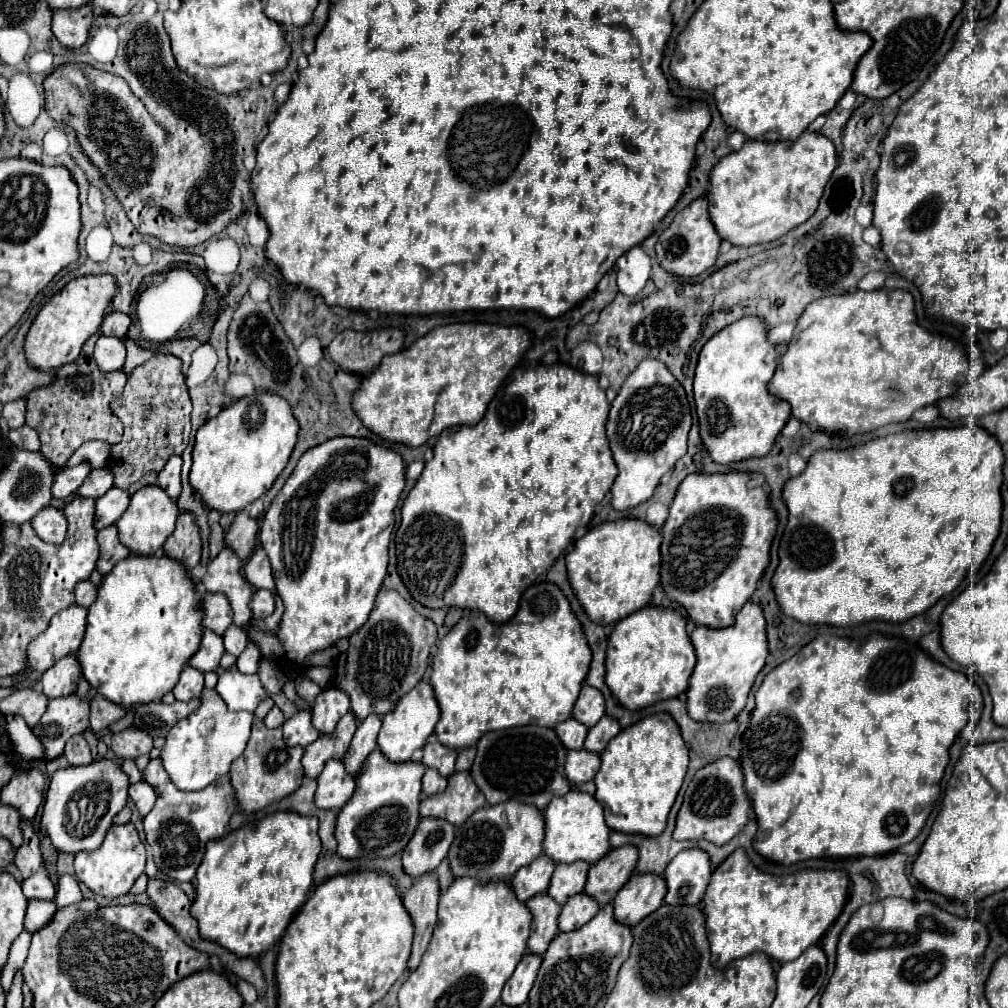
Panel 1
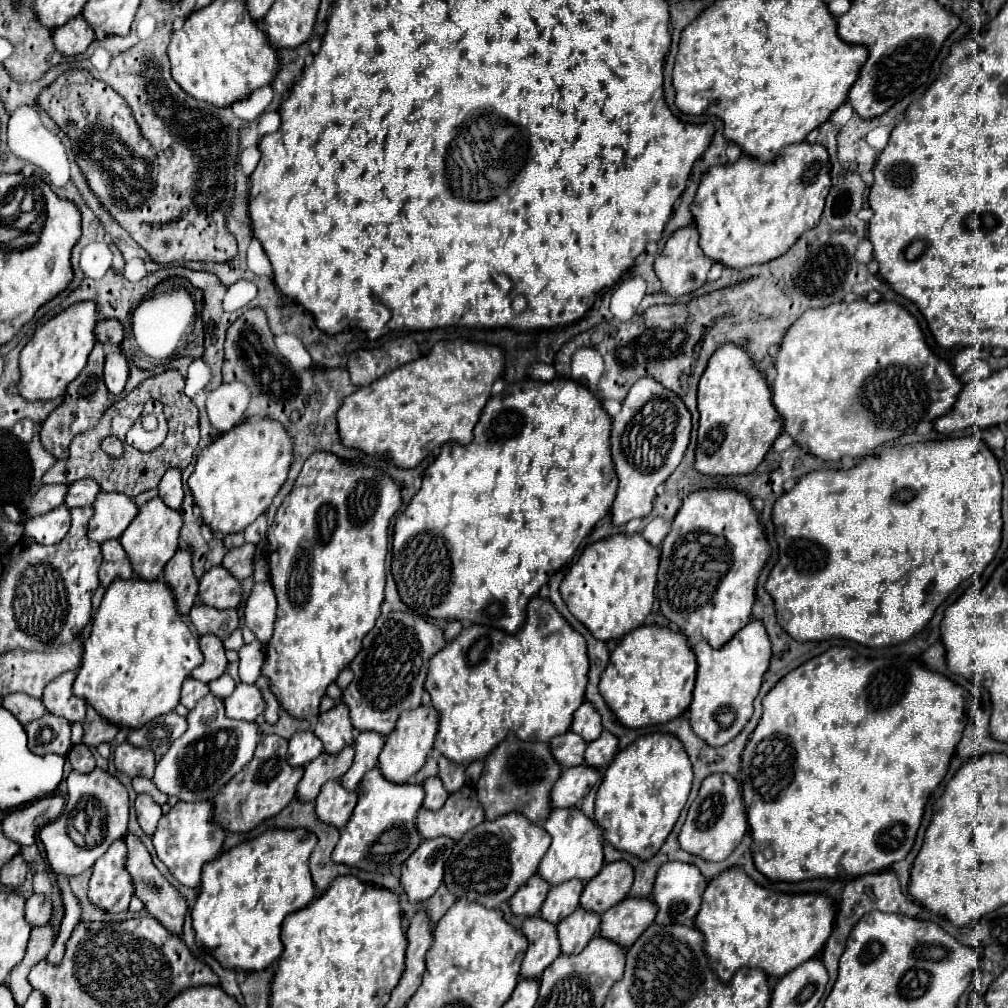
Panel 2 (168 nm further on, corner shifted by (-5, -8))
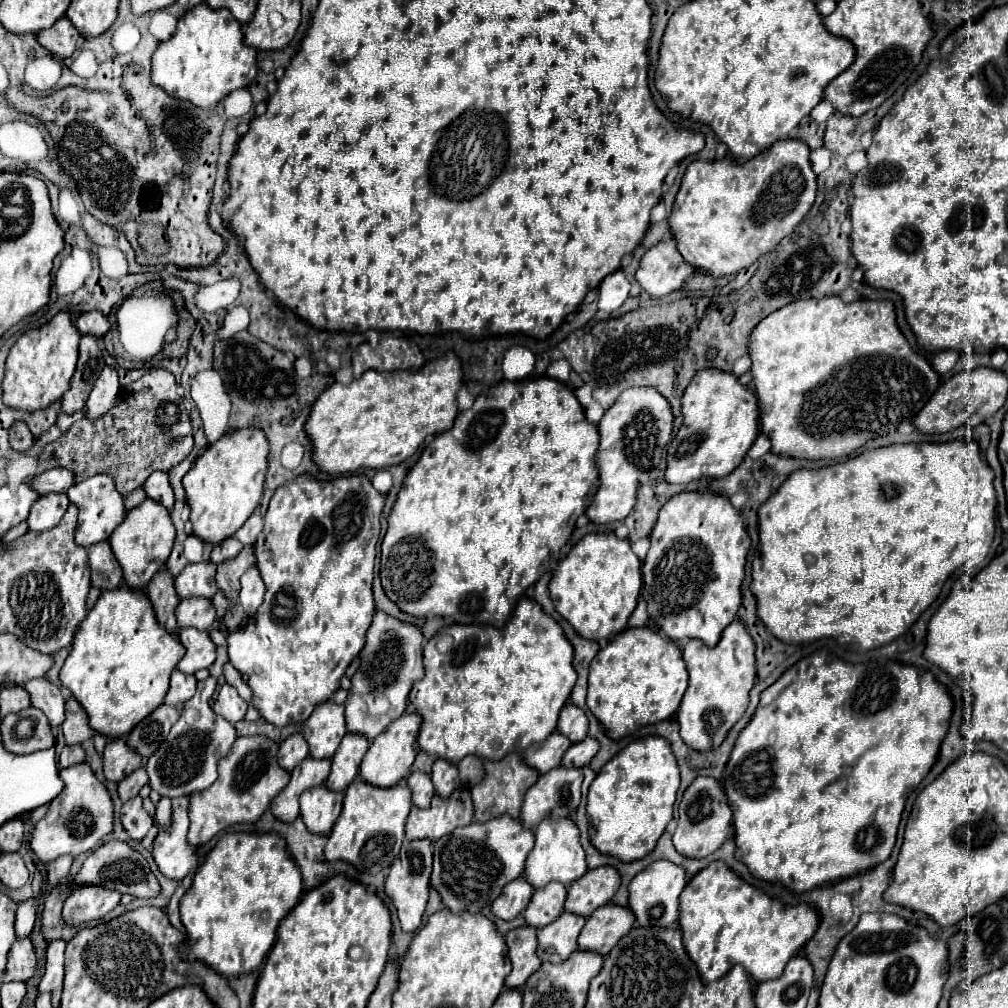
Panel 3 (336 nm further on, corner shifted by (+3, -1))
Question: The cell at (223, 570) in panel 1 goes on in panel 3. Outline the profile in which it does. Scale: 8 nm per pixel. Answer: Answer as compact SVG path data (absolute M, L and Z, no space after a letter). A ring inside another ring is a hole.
M209 561L187 565L175 579L175 591L179 599L189 599L189 597L211 599L217 593L215 569L217 567Z

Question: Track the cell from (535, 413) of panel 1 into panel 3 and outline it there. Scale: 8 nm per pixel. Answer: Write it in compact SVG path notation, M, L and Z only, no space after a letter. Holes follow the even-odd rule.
M533 377L521 381L499 381L499 385L483 391L471 409L461 411L455 417L455 423L449 431L439 433L421 453L419 461L409 469L403 487L397 495L397 501L389 515L389 527L385 539L381 543L381 583L387 597L407 615L415 617L443 617L453 623L469 625L469 623L487 623L493 627L503 627L515 609L517 599L525 593L529 585L533 585L547 563L553 563L561 555L561 547L567 543L575 529L575 521L585 513L589 499L595 495L599 487L599 473L595 467L595 451L599 447L597 425L585 419L585 411L579 405L573 389L567 385L549 379L549 377Z

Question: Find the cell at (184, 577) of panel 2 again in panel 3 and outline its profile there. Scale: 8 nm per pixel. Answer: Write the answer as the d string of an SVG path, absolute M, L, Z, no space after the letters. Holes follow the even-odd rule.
M159 571L147 585L147 597L153 603L157 623L165 627L167 631L177 631L177 619L175 619L175 607L179 603L179 597L173 587L173 577L167 571Z

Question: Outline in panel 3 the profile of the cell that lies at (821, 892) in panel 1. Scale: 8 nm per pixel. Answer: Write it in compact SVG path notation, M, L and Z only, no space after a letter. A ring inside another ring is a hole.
M713 861L713 863L709 863L709 867L699 871L687 883L685 891L681 893L679 929L683 933L683 945L685 945L687 955L697 965L697 971L705 983L717 981L733 965L743 965L745 971L755 981L777 979L777 975L781 975L781 971L785 969L785 963L813 937L817 927L819 927L819 917L809 905L805 905L805 903L799 903L795 907L783 905L781 901L771 899L763 891L745 883L739 875L735 875L721 861Z

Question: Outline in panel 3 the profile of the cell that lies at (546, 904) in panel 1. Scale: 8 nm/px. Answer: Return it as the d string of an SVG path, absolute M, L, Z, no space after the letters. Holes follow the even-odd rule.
M519 927L505 935L507 955L511 959L513 971L505 979L507 989L521 989L525 981L541 967L537 957L537 931L535 927Z

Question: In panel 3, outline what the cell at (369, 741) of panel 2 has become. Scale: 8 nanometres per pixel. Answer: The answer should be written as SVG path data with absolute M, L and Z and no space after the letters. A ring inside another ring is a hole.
M347 733L343 737L341 745L337 747L335 755L331 757L333 767L331 767L331 775L325 781L325 785L331 791L345 791L351 785L351 781L355 779L355 775L359 771L361 759L367 753L367 747L369 747L369 741L365 741L365 737L361 737L361 735Z

